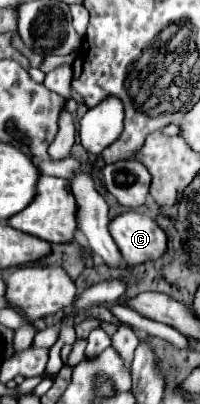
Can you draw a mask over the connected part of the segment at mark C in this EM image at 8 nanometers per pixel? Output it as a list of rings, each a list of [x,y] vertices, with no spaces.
[[[126,211],[110,221],[110,235],[118,243],[128,265],[160,259],[168,249],[168,237],[146,213]]]

